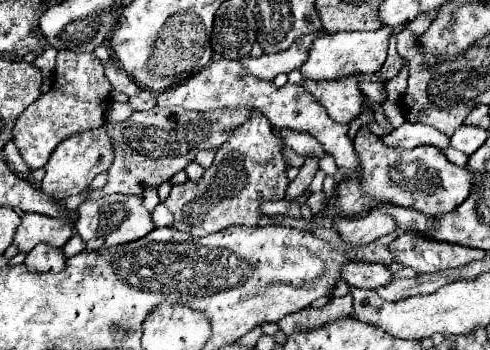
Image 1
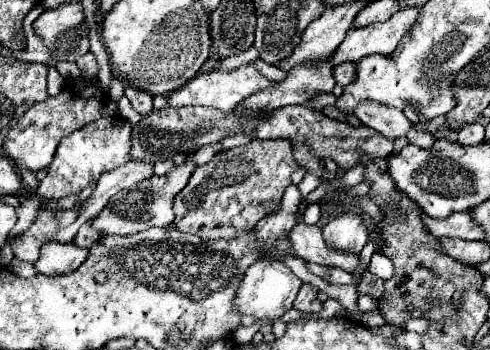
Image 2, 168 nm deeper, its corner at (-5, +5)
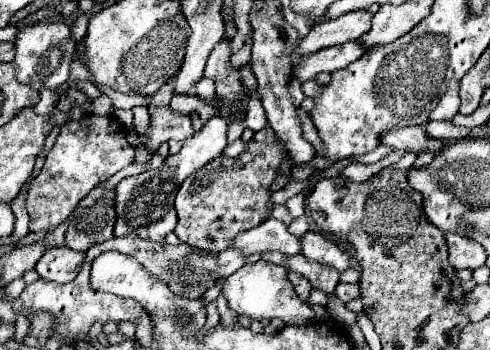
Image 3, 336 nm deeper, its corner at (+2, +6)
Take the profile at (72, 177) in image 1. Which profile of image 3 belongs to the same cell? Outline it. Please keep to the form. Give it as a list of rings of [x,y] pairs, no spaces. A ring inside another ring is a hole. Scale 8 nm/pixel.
[[[89,114],[81,120],[71,120],[61,126],[45,164],[27,190],[29,230],[53,230],[75,210],[79,200],[87,196],[97,184],[109,180],[113,174],[129,166],[135,158],[135,148],[127,142],[127,130],[115,116]]]

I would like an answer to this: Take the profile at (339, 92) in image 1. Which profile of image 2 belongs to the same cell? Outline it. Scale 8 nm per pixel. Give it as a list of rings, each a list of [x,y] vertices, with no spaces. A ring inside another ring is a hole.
[[[370,99],[360,103],[360,107],[354,111],[354,115],[366,125],[376,129],[378,133],[382,133],[388,139],[400,139],[404,137],[412,125],[406,119],[406,115],[402,113],[402,109],[394,109],[382,103],[372,103]]]

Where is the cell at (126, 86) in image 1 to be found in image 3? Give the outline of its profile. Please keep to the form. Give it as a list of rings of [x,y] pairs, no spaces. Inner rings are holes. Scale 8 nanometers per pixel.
[[[133,108],[133,114],[135,114],[135,118],[133,118],[133,128],[139,132],[139,136],[143,138],[145,134],[147,134],[147,130],[149,130],[149,126],[151,126],[151,118],[149,118],[149,114],[147,114],[147,108]]]

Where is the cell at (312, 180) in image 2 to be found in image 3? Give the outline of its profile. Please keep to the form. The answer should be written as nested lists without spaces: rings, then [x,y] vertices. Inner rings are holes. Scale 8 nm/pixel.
[[[298,194],[293,198],[290,198],[285,203],[293,219],[299,218],[304,215],[305,201],[306,201],[306,195]]]

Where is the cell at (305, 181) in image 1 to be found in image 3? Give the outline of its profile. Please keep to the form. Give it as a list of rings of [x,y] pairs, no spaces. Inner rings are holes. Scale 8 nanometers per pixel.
[[[223,250],[217,254],[217,274],[219,278],[227,278],[229,274],[237,272],[247,262],[245,256],[237,254],[237,250]]]

